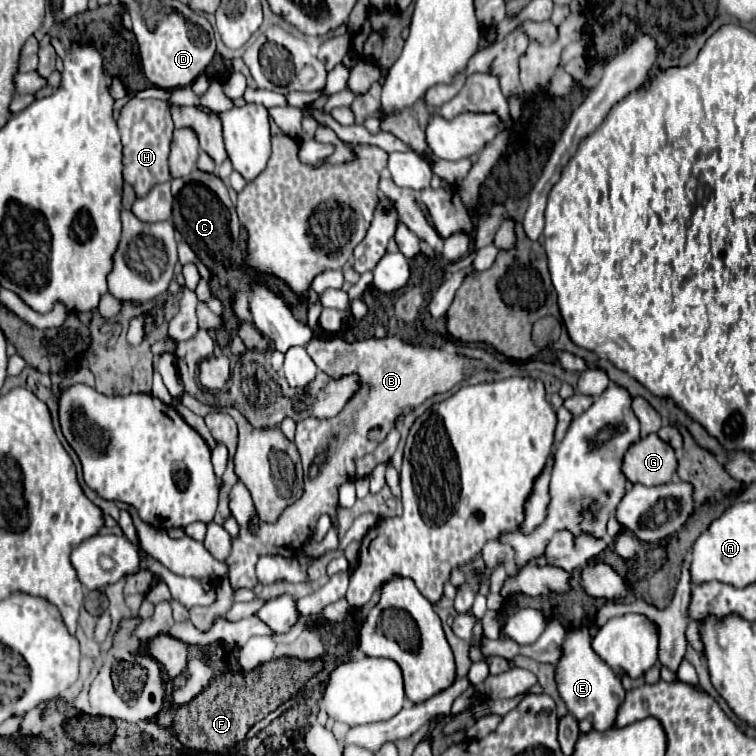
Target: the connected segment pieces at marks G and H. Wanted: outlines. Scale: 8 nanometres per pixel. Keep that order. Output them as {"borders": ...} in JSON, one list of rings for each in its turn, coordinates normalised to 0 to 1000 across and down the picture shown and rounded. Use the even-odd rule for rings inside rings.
{"borders":[[[[868,573],[849,578],[823,604],[823,626],[831,636],[854,644],[884,639],[894,626],[892,594]]],[[[172,131],[167,142],[161,142],[156,155],[156,171],[161,176],[164,194],[164,239],[172,242],[183,261],[193,258],[204,245],[225,239],[222,229],[222,200],[228,187],[228,155],[220,134],[209,131]]]]}

